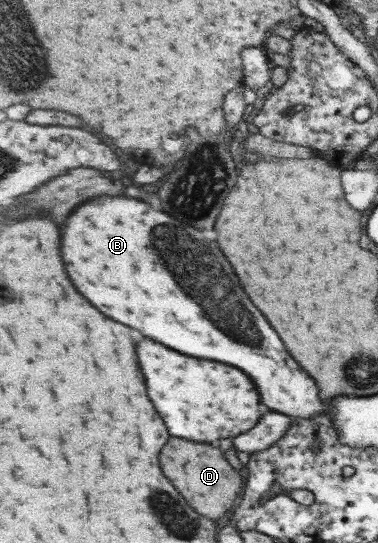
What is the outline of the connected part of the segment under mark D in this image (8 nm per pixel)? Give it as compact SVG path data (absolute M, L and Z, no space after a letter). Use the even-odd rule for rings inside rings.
M173 437L169 445L165 445L165 453L161 453L161 463L165 465L165 473L169 473L171 481L185 493L191 505L209 519L221 519L231 511L243 493L243 475L227 461L225 453L213 445Z

